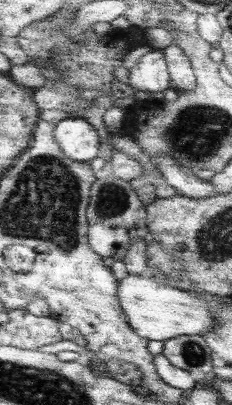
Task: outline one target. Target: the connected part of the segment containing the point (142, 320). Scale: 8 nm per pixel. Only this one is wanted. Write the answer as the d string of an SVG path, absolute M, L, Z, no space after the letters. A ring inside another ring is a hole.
M128 275L119 280L117 302L133 331L147 341L165 341L182 335L203 335L215 327L211 306L203 298L197 298L177 287L156 283L147 275Z

